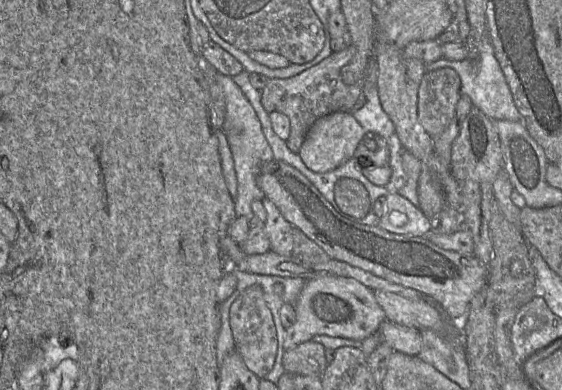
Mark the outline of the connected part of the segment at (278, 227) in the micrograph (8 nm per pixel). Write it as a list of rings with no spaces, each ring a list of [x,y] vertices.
[[[267,197],[262,200],[262,204],[267,212],[264,232],[270,241],[270,251],[281,256],[292,256],[293,226]]]

